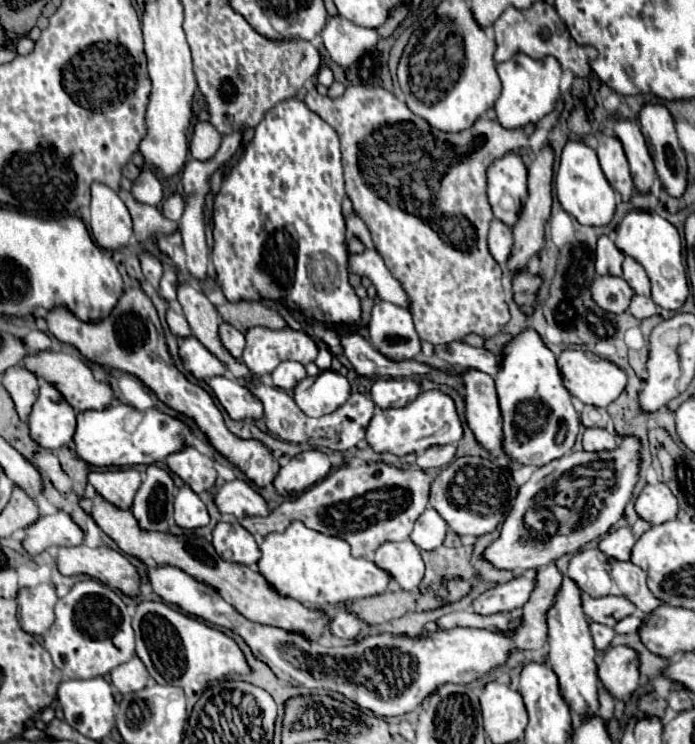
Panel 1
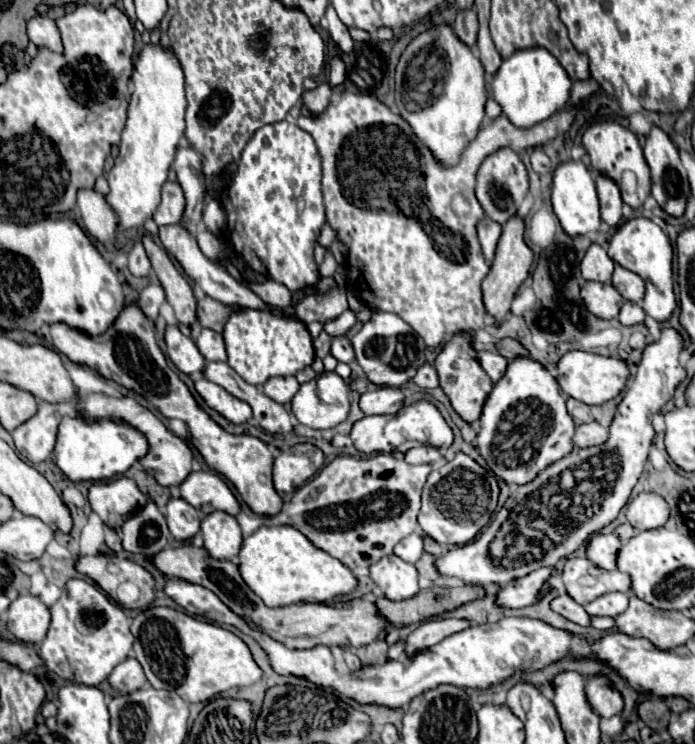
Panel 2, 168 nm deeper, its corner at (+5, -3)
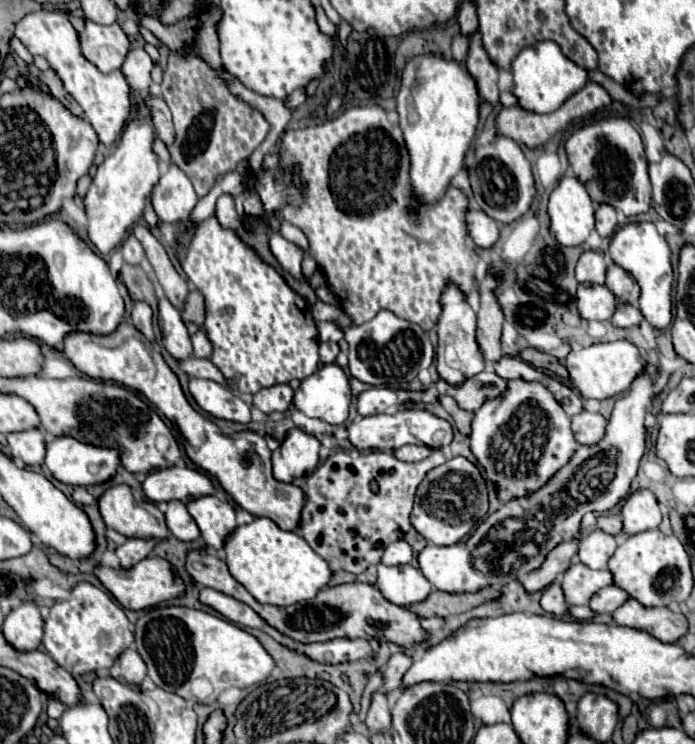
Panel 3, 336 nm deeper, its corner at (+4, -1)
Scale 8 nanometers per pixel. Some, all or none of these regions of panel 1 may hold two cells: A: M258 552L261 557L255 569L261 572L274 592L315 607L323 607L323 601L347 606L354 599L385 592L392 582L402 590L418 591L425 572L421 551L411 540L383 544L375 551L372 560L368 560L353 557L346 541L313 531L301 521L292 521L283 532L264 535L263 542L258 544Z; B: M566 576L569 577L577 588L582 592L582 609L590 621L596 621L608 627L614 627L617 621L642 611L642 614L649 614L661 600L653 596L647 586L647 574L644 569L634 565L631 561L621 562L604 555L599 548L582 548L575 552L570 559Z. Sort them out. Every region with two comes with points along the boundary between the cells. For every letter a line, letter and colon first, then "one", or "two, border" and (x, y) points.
A: two, border (371, 562), (382, 568), (392, 581)
B: two, border (582, 593), (585, 592), (595, 597), (608, 594), (624, 596), (637, 610)

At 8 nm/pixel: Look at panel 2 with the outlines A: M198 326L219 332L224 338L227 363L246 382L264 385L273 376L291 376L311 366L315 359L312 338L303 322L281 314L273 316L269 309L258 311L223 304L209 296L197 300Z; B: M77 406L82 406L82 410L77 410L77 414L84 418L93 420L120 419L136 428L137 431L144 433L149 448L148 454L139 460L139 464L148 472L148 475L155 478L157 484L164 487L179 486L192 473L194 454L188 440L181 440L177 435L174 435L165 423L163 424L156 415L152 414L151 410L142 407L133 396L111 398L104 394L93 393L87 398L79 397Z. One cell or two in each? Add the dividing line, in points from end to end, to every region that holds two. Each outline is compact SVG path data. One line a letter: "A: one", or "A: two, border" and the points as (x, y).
A: two, border (238, 308), (227, 318), (222, 332)
B: one

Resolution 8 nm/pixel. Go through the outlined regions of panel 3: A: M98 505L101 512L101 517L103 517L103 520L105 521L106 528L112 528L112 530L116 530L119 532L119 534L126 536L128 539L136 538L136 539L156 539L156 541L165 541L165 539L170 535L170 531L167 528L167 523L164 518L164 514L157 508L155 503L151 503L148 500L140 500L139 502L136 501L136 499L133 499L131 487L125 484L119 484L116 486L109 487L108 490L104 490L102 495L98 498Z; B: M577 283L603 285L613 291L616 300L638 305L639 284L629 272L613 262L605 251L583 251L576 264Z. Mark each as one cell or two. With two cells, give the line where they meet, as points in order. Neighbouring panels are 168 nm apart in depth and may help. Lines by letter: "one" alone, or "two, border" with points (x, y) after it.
A: one
B: two, border (604, 252), (603, 259), (606, 265), (605, 282)

